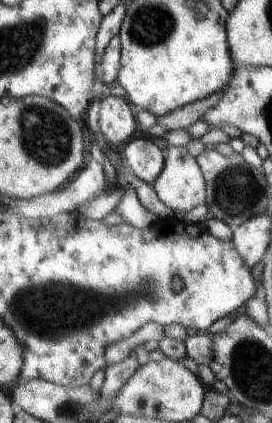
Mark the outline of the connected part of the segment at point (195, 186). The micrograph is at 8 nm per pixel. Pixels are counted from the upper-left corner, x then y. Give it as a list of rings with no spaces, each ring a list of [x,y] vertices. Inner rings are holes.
[[[170,145],[165,152],[163,169],[151,187],[161,203],[165,203],[173,212],[185,213],[207,203],[202,171],[186,147]]]

